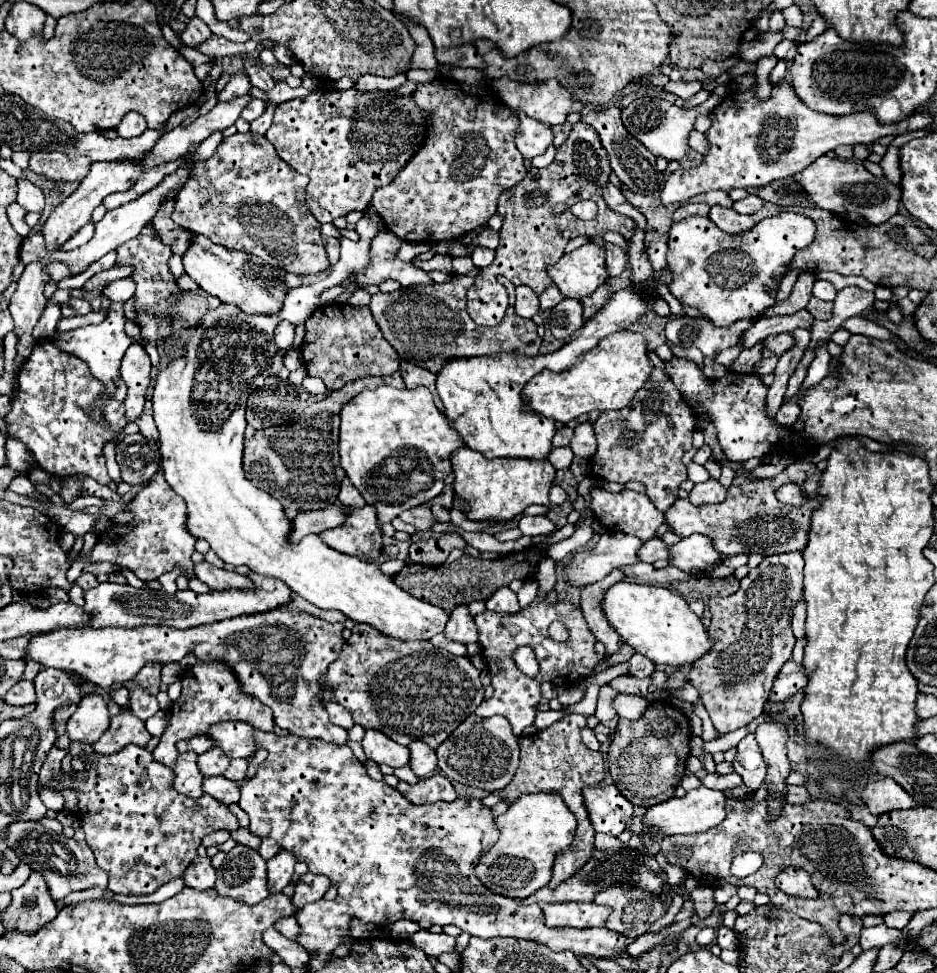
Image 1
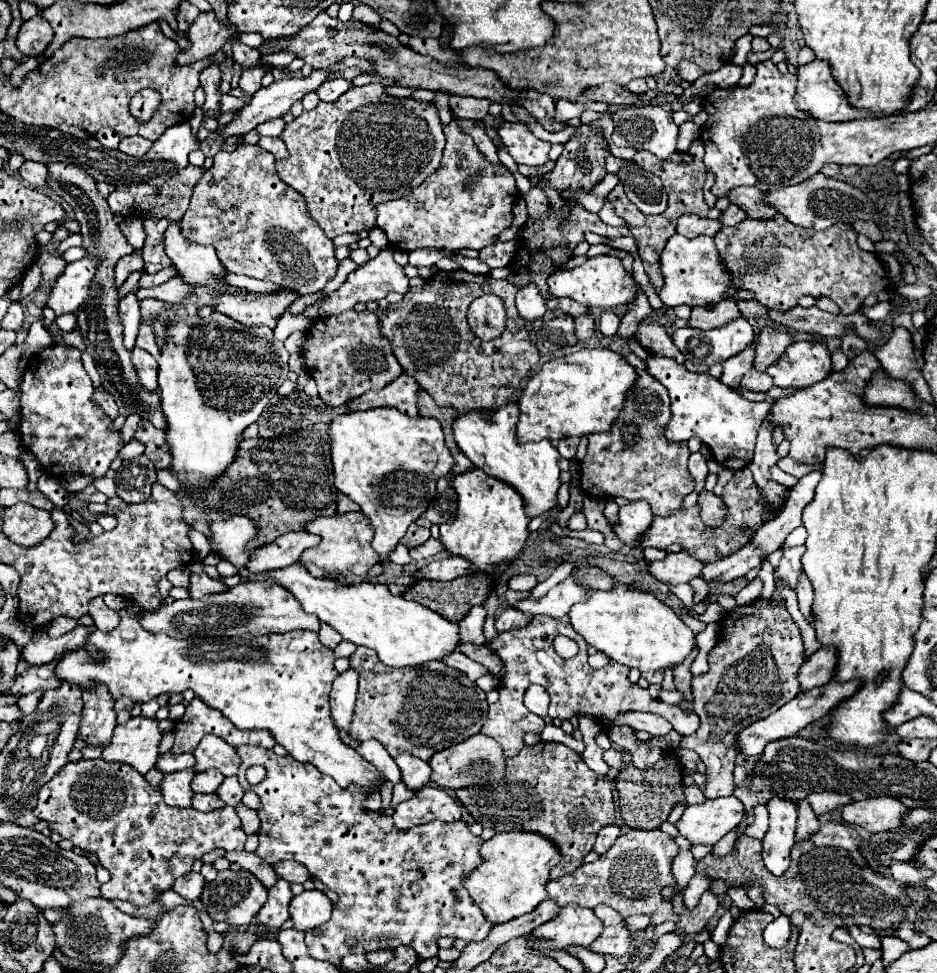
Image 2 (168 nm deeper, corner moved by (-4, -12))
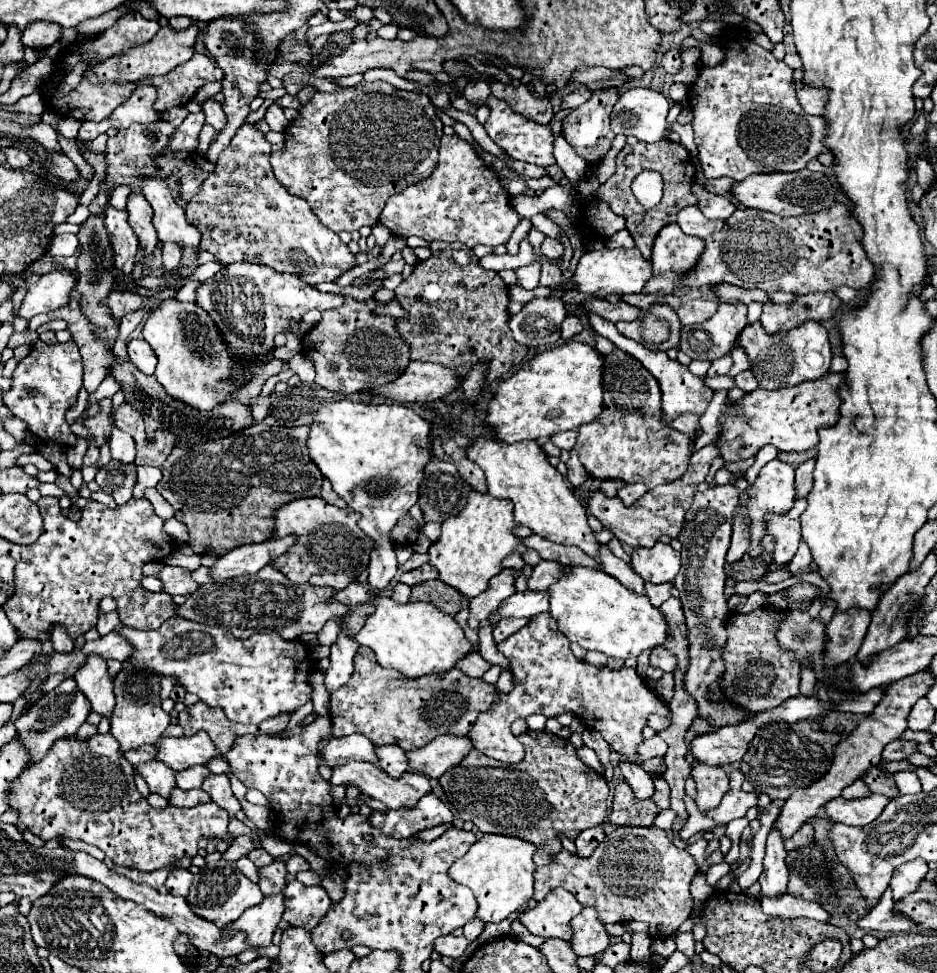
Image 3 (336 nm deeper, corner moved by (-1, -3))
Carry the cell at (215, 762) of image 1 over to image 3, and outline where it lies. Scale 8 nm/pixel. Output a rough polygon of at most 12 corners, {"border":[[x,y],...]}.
{"border":[[204,765],[176,773],[176,787],[198,789],[210,771]]}

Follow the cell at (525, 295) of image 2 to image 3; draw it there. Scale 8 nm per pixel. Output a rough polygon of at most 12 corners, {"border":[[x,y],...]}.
{"border":[[540,263],[514,269],[518,285],[524,289],[538,287]]}

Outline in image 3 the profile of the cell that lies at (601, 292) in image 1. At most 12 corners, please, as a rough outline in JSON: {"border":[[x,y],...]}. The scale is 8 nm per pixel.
{"border":[[568,315],[560,325],[562,339],[572,339],[582,327],[576,315]]}

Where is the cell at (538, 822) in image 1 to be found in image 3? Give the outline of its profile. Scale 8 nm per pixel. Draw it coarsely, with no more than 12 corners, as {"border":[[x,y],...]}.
{"border":[[484,835],[448,875],[484,923],[534,895],[536,847]]}

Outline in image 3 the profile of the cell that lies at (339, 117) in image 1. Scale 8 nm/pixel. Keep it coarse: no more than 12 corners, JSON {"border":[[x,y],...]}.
{"border":[[386,81],[316,93],[276,179],[340,231],[430,177],[442,121]]}

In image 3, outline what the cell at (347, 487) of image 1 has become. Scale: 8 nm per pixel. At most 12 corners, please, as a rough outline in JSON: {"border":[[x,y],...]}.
{"border":[[328,479],[322,483],[322,497],[330,505],[342,507],[342,499],[334,493]]}

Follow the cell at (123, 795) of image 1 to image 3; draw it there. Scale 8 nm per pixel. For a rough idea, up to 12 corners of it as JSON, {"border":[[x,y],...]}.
{"border":[[110,733],[60,739],[10,783],[42,841],[164,869],[228,843],[216,803],[162,811]]}

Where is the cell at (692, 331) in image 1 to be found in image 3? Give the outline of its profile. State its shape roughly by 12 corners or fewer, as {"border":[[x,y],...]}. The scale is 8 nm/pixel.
{"border":[[722,303],[704,323],[682,327],[680,349],[714,361],[746,325],[746,305]]}

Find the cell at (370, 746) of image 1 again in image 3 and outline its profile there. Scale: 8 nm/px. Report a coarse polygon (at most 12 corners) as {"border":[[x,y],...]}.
{"border":[[364,735],[332,737],[320,751],[324,765],[376,763],[374,745]]}

